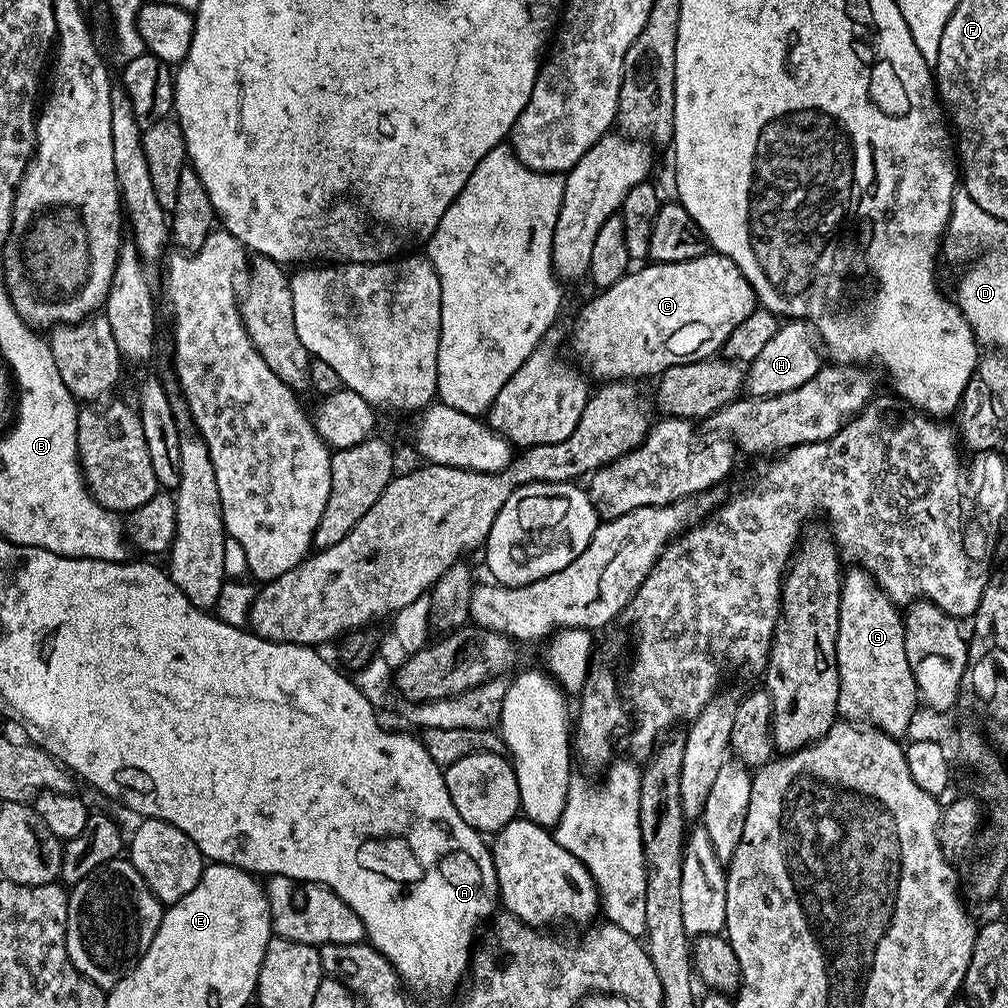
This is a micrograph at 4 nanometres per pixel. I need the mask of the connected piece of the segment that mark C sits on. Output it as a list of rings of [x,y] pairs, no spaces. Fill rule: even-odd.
[[[719,254],[669,264],[648,262],[637,268],[596,294],[600,296],[576,316],[572,352],[593,381],[636,382],[639,376],[659,377],[670,366],[715,357],[734,326],[758,307],[742,270]]]

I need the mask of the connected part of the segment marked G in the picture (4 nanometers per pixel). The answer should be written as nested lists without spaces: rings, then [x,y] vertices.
[[[859,566],[849,567],[843,573],[836,665],[840,679],[837,713],[852,722],[867,722],[888,736],[903,737],[903,732],[911,726],[912,719],[916,716],[916,704],[918,705],[916,679],[910,670],[910,658],[906,658],[904,616],[901,609],[877,586],[873,576]]]

